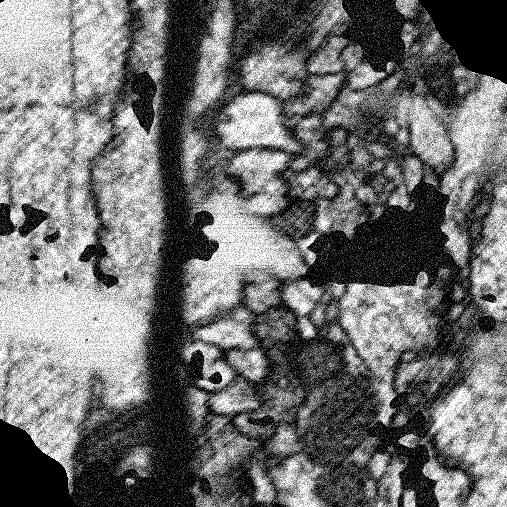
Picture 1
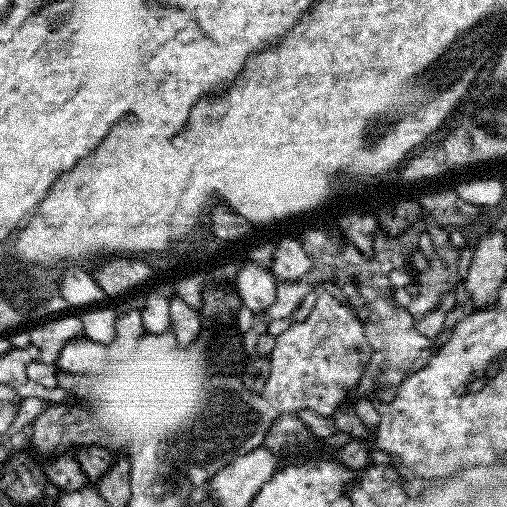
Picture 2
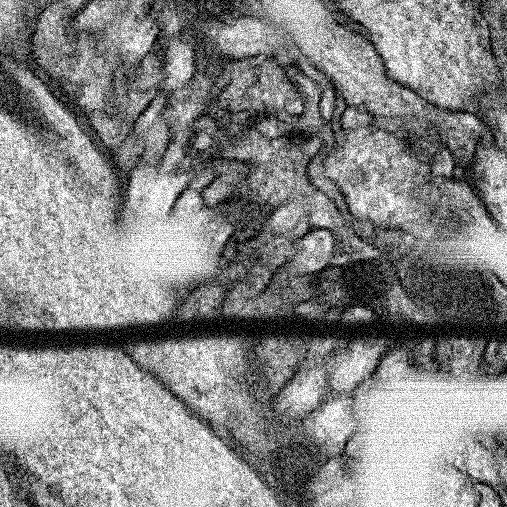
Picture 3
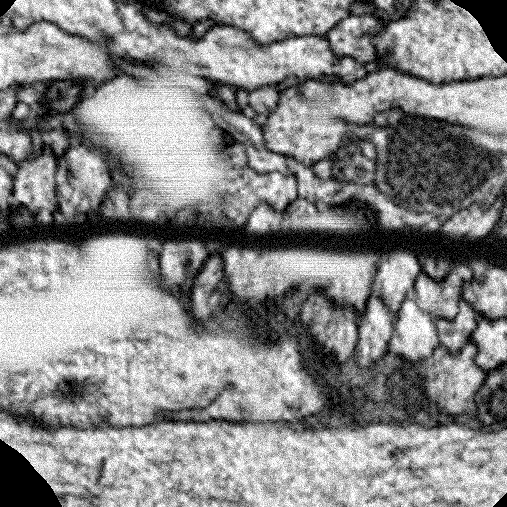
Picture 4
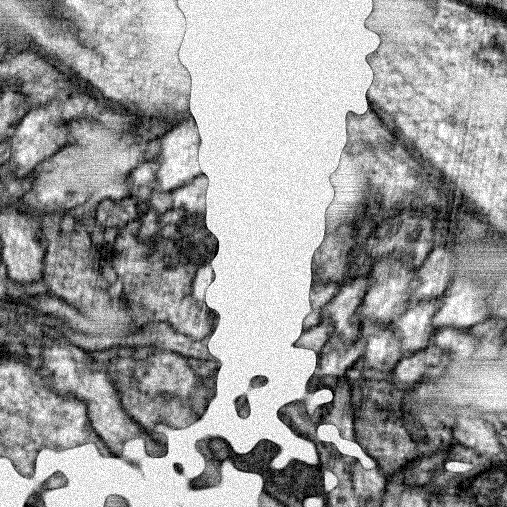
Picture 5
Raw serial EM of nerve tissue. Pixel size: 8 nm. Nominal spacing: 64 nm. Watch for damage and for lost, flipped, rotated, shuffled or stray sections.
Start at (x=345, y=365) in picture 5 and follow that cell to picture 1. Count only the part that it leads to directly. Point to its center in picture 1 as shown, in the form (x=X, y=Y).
(x=238, y=398)

